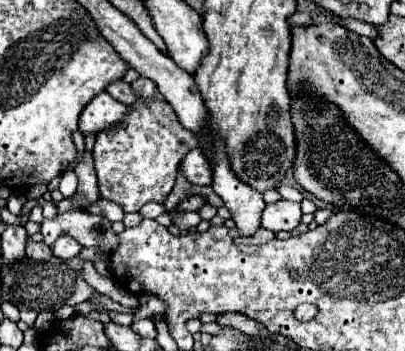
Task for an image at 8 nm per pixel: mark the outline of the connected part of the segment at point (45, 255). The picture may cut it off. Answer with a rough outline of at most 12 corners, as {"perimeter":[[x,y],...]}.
{"perimeter":[[27,241],[27,257],[49,261],[51,247],[47,243]]}

